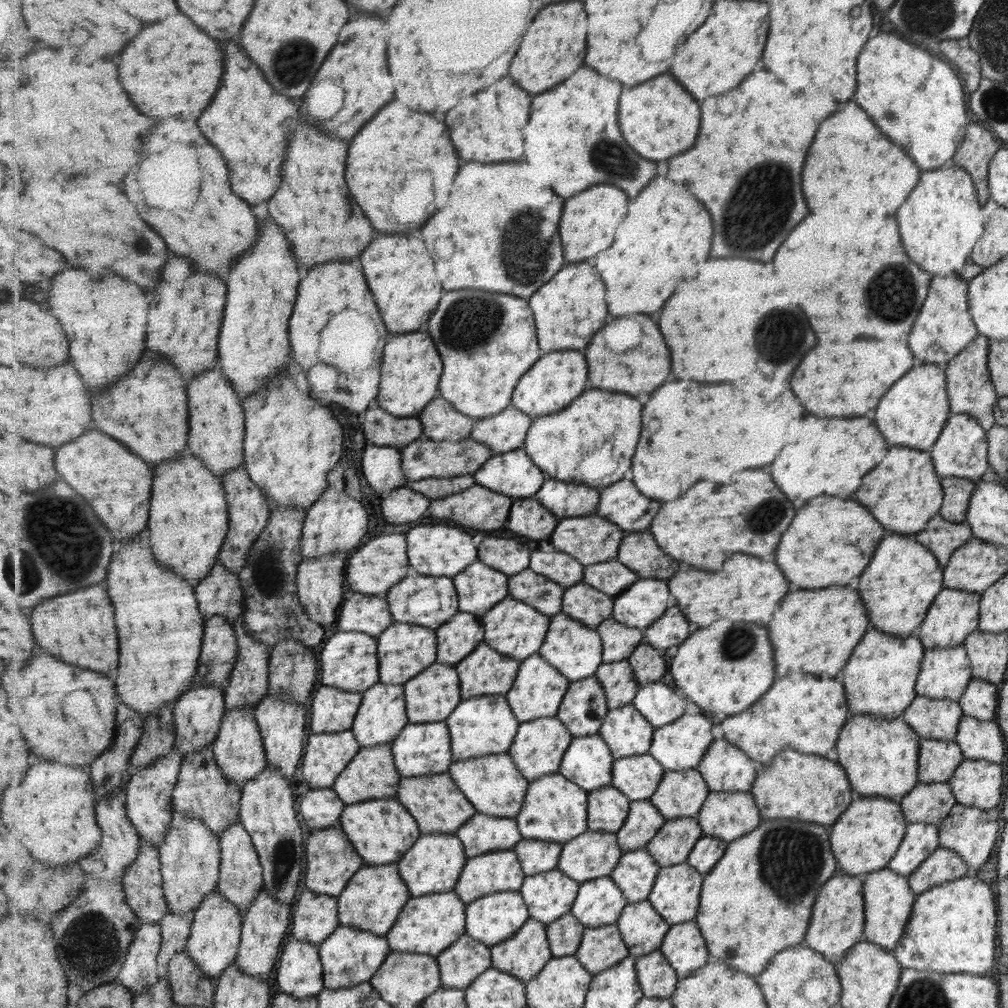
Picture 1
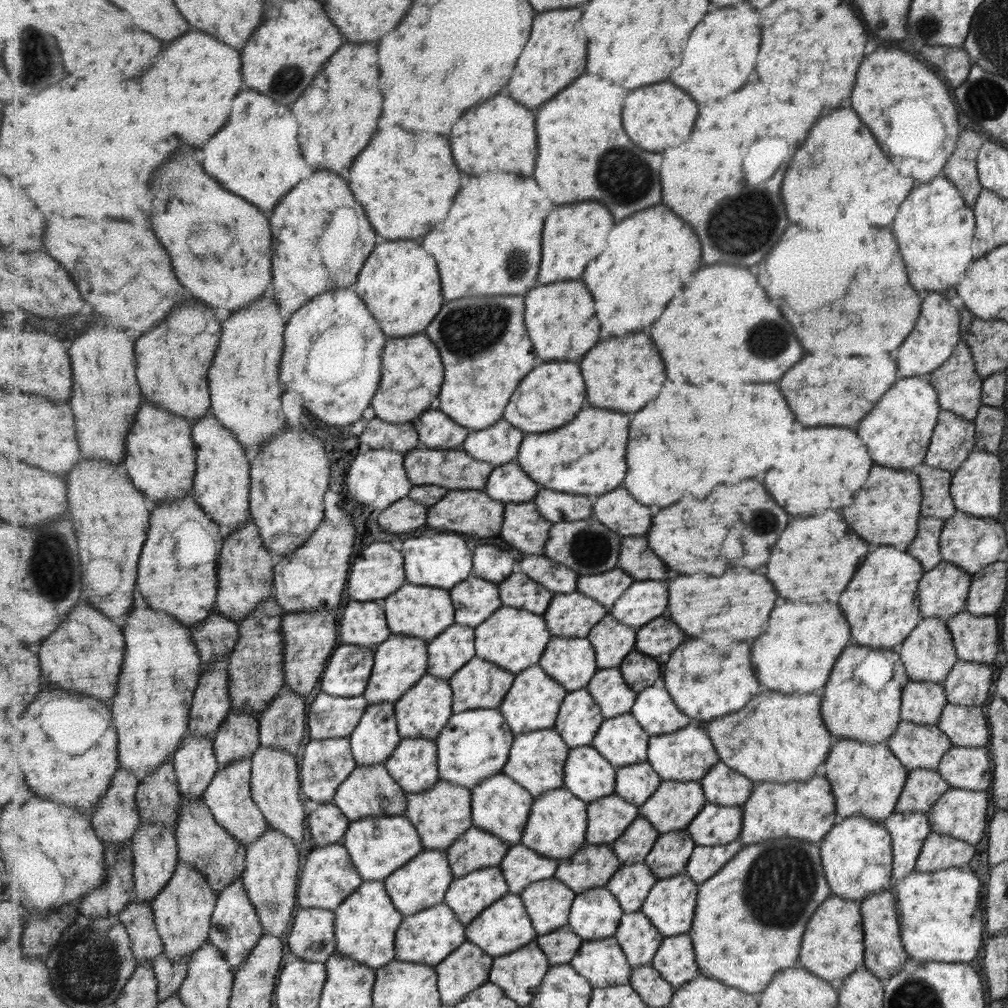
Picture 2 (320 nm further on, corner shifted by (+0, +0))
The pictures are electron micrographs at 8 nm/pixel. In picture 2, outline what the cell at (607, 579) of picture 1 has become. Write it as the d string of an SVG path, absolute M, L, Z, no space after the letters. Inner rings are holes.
M617 566L611 572L591 574L591 576L581 575L578 580L578 590L600 601L611 612L617 600L635 582L636 580L628 572Z

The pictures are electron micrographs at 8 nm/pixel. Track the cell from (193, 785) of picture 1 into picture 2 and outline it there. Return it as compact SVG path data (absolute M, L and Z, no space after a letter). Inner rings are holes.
M204 797L188 798L188 800L183 798L180 820L176 828L176 839L178 840L179 859L203 874L207 874L206 877L217 892L217 897L238 878L242 878L247 867L248 847L217 822L209 805L204 801Z

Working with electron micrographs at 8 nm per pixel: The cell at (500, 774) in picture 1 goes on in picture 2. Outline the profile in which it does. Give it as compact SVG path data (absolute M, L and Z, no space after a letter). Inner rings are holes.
M504 772L490 776L470 791L473 826L490 832L513 846L521 844L536 797Z

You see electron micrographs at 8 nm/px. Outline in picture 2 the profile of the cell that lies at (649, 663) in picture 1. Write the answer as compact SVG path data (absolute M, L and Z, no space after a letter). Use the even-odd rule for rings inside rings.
M635 649L621 663L625 681L638 694L662 679L661 664L655 662L655 659Z

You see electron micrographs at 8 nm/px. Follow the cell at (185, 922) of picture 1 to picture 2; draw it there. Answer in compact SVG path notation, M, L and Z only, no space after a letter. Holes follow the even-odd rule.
M162 954L153 961L153 966L158 980L159 1000L163 1001L180 991L188 978L190 958L184 956L180 962L172 962L166 954Z

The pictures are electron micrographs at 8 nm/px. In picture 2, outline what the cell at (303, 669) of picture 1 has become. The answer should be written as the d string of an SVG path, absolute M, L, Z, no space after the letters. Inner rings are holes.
M291 690L283 691L272 700L260 716L260 739L263 747L289 751L297 755L307 730L305 696Z

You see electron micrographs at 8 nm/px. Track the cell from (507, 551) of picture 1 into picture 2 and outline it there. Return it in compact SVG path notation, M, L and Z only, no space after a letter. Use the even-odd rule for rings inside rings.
M479 546L474 549L474 554L475 570L473 572L497 584L507 580L512 575L513 568L515 570L518 568L515 558L497 546Z

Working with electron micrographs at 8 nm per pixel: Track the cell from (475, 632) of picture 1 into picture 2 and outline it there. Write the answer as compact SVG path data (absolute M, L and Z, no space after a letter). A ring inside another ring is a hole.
M455 624L429 643L428 674L449 681L475 656L476 629Z

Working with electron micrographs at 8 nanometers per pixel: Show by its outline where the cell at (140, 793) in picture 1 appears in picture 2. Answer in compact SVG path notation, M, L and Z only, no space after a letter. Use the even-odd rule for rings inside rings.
M142 822L132 840L132 849L134 852L134 879L136 880L134 899L152 904L157 895L168 886L169 880L176 874L176 868L181 861L176 831L162 823Z

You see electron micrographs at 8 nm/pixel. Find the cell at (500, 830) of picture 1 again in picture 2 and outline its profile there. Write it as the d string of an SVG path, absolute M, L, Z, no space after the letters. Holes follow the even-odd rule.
M475 826L468 828L451 847L446 849L455 878L470 872L500 866L513 844Z

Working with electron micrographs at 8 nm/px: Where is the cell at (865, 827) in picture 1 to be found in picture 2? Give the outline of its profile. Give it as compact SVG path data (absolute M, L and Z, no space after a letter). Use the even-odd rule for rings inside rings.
M849 816L838 820L821 844L821 864L825 864L825 880L833 888L834 896L862 902L871 892L881 893L891 888L892 850L891 837L881 822L873 822L864 816ZM863 872L877 872L877 882L861 878Z

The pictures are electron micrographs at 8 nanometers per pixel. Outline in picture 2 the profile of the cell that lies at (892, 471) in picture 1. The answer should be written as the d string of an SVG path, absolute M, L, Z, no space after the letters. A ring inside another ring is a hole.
M873 464L867 482L861 486L861 492L853 496L853 506L843 508L841 516L845 516L845 524L849 524L849 528L853 528L853 532L865 542L903 548L915 536L917 519L920 517L920 502L921 490L916 474L909 470L895 472Z

